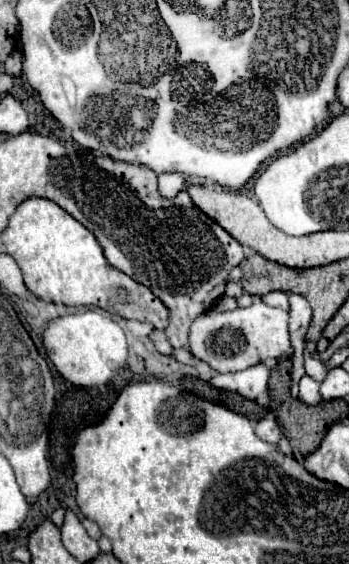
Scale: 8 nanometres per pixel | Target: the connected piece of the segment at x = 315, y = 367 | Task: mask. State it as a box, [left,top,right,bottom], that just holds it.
[305,351,329,381]

